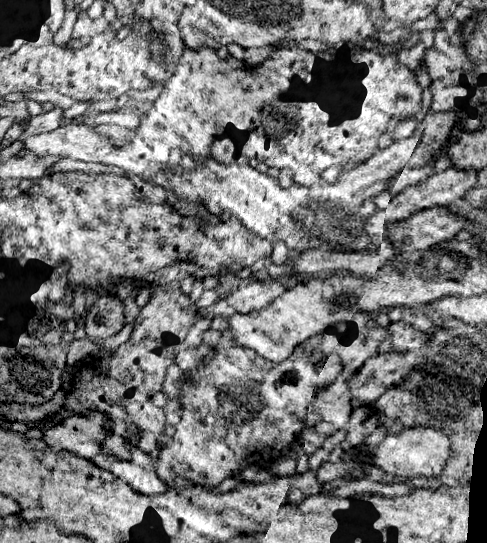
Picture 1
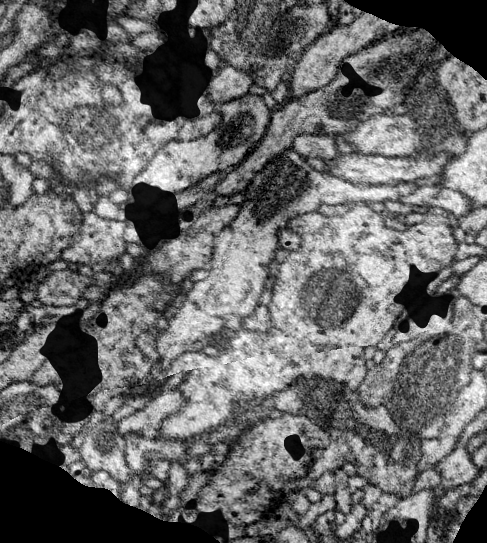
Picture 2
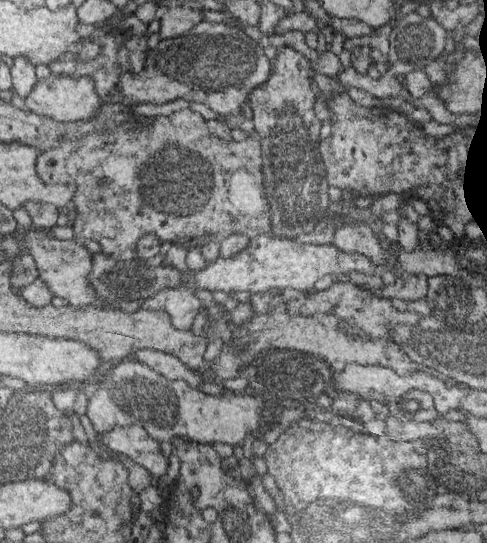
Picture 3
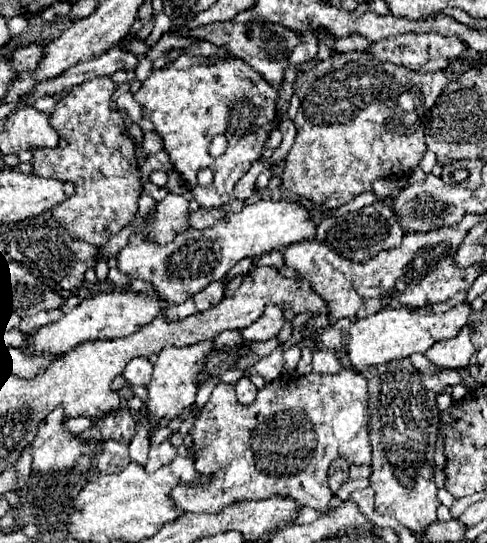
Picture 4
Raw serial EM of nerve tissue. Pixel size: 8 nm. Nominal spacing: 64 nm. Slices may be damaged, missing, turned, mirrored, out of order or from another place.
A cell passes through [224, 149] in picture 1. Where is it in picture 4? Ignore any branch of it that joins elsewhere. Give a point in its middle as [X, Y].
[327, 362]

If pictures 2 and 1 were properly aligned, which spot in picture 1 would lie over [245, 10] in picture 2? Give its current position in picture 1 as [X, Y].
[443, 414]

